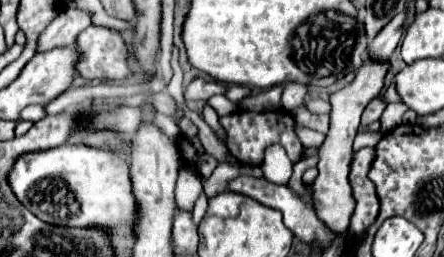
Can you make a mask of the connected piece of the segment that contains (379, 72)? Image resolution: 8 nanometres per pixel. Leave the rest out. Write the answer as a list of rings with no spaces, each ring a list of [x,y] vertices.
[[[365,58],[363,66],[359,68],[355,80],[341,88],[339,92],[331,94],[331,128],[325,136],[323,146],[319,148],[319,176],[311,184],[315,190],[315,212],[327,226],[335,232],[341,234],[349,226],[349,218],[353,212],[353,196],[351,196],[351,186],[349,186],[349,162],[353,156],[353,138],[359,128],[359,118],[365,110],[365,106],[381,92],[383,88],[383,78],[389,70],[389,64],[385,62],[371,62],[371,58]]]

